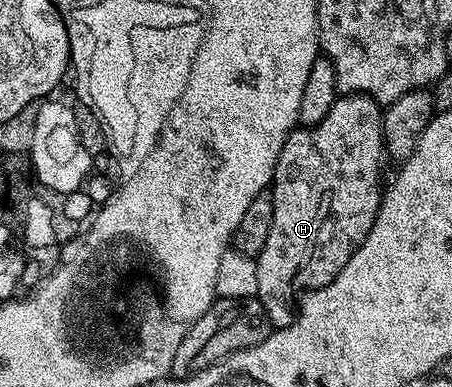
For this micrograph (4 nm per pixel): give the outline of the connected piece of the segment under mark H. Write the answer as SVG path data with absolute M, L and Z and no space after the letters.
M345 94L337 97L336 102L330 108L330 112L326 112L326 116L322 116L322 120L318 120L313 126L301 125L289 134L286 144L282 144L282 152L276 161L270 187L272 203L274 204L274 220L270 220L270 236L266 236L266 244L262 244L262 252L255 258L256 271L258 272L256 297L259 298L262 308L266 312L268 319L271 320L273 327L279 328L294 324L296 315L300 312L300 304L304 295L333 282L338 276L338 272L342 272L342 268L346 268L346 264L352 259L354 252L358 252L358 248L367 240L370 228L374 228L374 220L378 216L382 201L380 165L384 162L384 154L386 155L384 110L381 103L368 94Z

